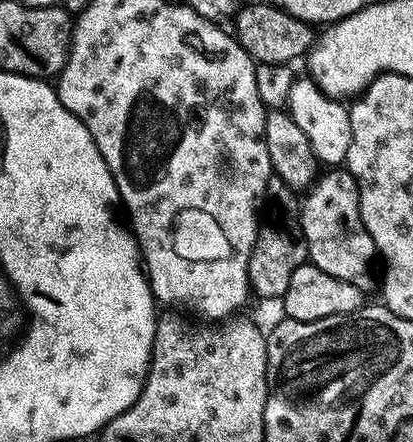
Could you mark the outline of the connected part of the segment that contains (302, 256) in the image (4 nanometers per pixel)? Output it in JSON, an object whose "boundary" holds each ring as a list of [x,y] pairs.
{"boundary":[[[277,176],[267,181],[265,206],[271,209],[271,218],[275,222],[260,225],[255,234],[255,243],[249,256],[247,281],[250,289],[255,290],[263,298],[282,299],[285,288],[289,288],[289,280],[297,268],[301,268],[308,261],[307,241],[303,230],[299,227],[300,203],[297,201],[296,191],[285,185]]]}

